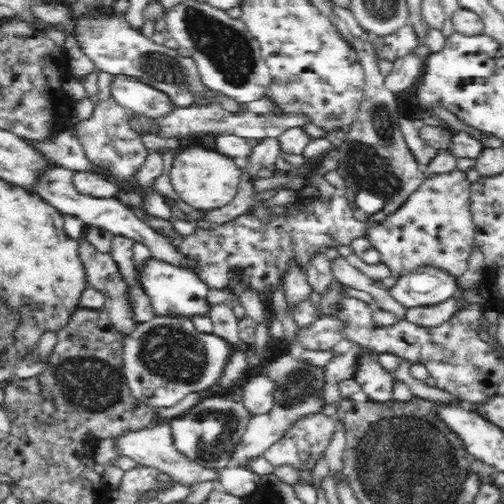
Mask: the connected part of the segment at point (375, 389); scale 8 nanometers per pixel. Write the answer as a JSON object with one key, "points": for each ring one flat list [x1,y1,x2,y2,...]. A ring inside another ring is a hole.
{"points":[[363,344,356,346,356,368,354,379,360,384,361,390,369,397,369,401,386,402,391,396,395,378,392,371,386,370,378,361,379,353]]}

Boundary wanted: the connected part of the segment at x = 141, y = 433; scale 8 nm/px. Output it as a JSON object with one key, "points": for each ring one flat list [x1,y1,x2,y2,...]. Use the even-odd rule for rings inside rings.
{"points":[[156,420,146,428,122,428,120,432,112,434,108,439,112,441,112,447,116,449,117,454,127,455,140,464,149,464,150,466,161,468,181,484,193,485,194,483,199,483,207,479,214,479,218,473,215,469,202,468,196,463,186,461,186,458,182,457,182,455,174,449,172,437,170,437,168,420]]}

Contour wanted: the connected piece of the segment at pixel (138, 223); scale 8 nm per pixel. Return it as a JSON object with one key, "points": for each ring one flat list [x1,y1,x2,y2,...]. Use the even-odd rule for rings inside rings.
{"points":[[52,165,42,176,37,192,52,206,55,206,63,215,70,214,80,218,84,224,90,227,98,227,112,232,114,236,124,236,134,240,134,242,145,245,152,257,162,261,170,262,172,265,188,267,188,262,170,244,165,242,165,238,158,231,153,229,146,220,140,218,133,207,126,206,117,196,108,198,96,198,90,194,80,192,75,188,72,178,72,171,64,167]]}

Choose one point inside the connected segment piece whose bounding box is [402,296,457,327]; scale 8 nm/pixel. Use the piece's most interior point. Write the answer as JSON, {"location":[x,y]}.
{"location":[427,315]}

